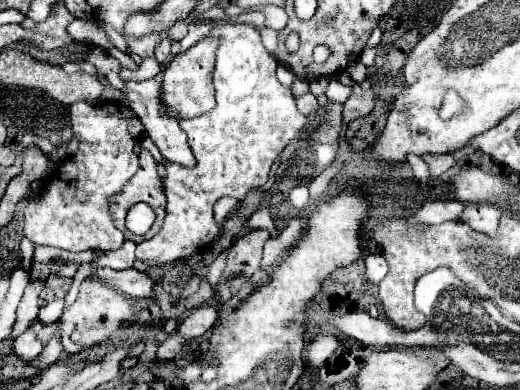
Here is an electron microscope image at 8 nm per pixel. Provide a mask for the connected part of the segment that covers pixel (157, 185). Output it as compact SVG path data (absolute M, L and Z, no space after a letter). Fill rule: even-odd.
M142 149L140 151L140 169L136 171L136 175L128 181L128 185L124 187L124 191L120 195L116 195L110 201L110 215L113 223L118 224L118 229L124 233L126 239L132 239L134 243L142 243L144 239L150 239L154 237L160 227L162 227L162 221L164 221L164 209L166 209L166 197L164 197L164 187L162 187L162 179L158 175L158 163L154 161L154 157ZM134 203L148 203L154 213L156 213L156 221L152 225L152 229L140 237L140 235L134 235L126 229L124 225L124 217L126 217L126 211L134 205Z

